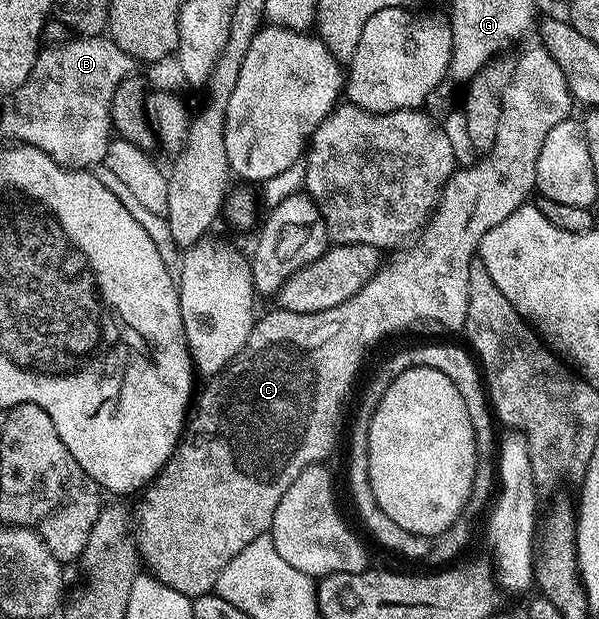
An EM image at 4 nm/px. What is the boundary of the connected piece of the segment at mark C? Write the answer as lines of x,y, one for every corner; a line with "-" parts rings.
541,44
531,46
523,55
515,58
515,68
513,70
513,80
503,90
501,100
501,120
497,123
497,140
493,140
493,148
487,154
482,155
474,166
465,166
456,169
451,179
445,184
443,195
439,197
439,205
435,208
435,213
431,215
425,229
408,245
406,248
399,248
394,251
391,259
384,261
376,274
345,304
337,304
337,308
329,308
325,312
289,312
272,308
267,315
260,317
256,321
253,332
249,332
247,343
237,352
237,356
220,374
214,375
207,387
200,389
197,394
197,405
189,418
189,425
184,429
183,437
179,440
179,445
171,453
171,459
163,465
162,470
155,475
155,481
150,483
142,491
143,499
139,502
139,507
133,510
133,533
135,535
135,545
139,547
139,556
142,565
149,571
151,577
158,582
165,584
181,592
181,596
192,600
205,596
214,591
217,584
217,576
221,576
225,564
241,552
248,544
253,544
253,540
264,537
270,531
273,524
273,512
277,512
277,504
281,504
281,496
289,492
289,484
301,476
301,472
306,466
317,466
326,463
327,457
331,454
331,449
335,446
335,429
339,426
339,409
343,406
343,401
347,398
347,393
351,390
351,385
355,382
355,377
359,374
359,365
363,362
363,357
367,354
367,349
374,342
382,340
386,334
395,334
398,330
403,330
406,326
411,326
414,322
436,322
439,326
444,326
447,330
462,331
467,325
467,309
469,308
469,268
471,263
476,261
479,253
479,245
489,232
489,228
497,228
505,216
513,216
522,206
528,205
530,194
535,190
535,177
537,176
537,158
541,156
541,146
545,144
545,138
557,124
561,124
566,118
572,117
573,99
571,89
567,83
565,72
557,60
553,60
550,52

